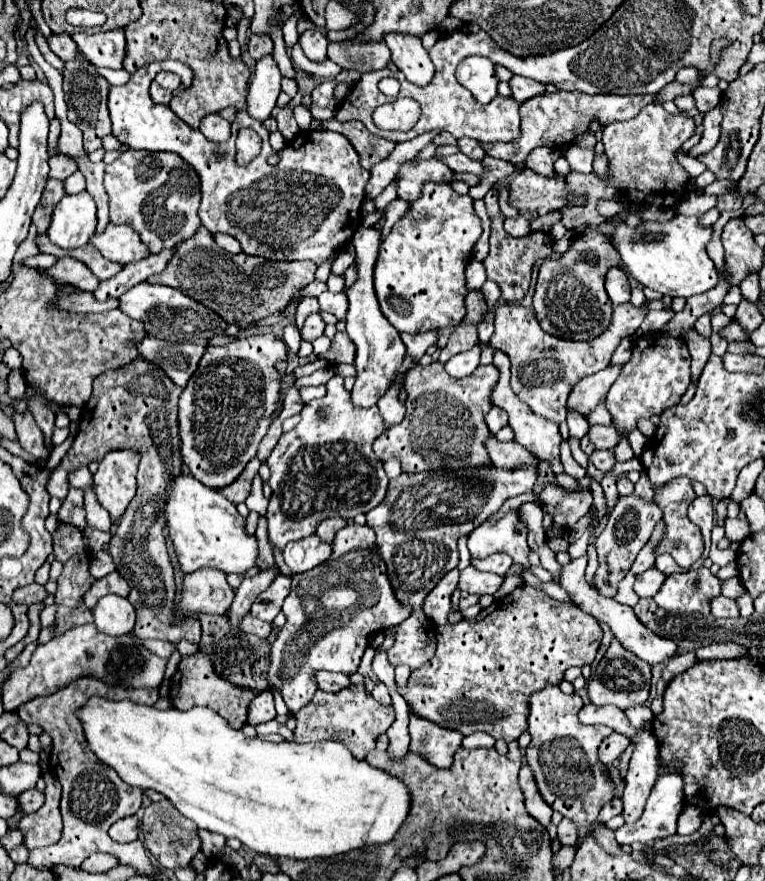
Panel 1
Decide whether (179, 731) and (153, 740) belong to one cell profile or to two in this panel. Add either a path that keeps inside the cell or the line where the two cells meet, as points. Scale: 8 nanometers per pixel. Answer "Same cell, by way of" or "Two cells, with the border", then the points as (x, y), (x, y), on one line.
Same cell, by way of (166, 743)

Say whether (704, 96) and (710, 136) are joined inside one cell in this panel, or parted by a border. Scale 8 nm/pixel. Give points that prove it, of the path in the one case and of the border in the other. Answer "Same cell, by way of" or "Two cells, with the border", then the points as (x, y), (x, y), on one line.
Two cells, with the border (704, 114), (707, 113), (707, 111), (710, 111), (714, 107), (714, 104), (718, 102), (718, 100), (722, 100)

